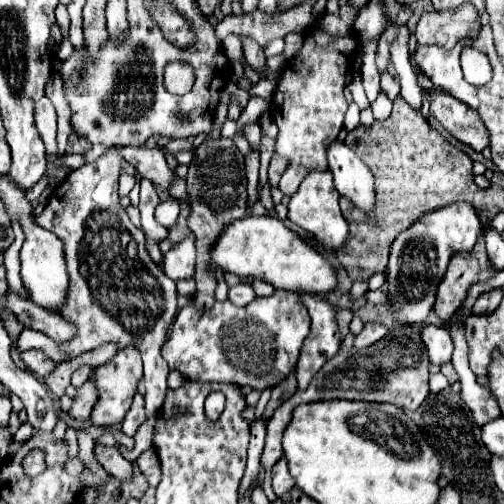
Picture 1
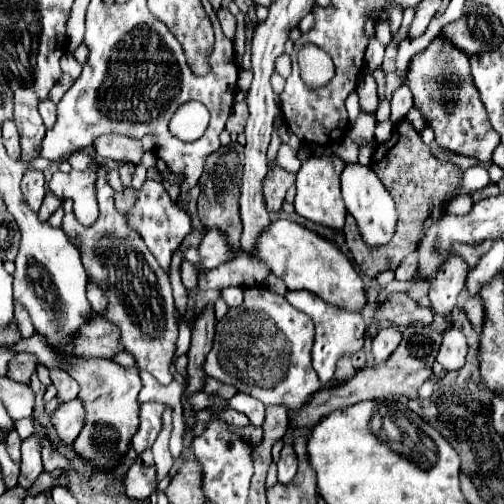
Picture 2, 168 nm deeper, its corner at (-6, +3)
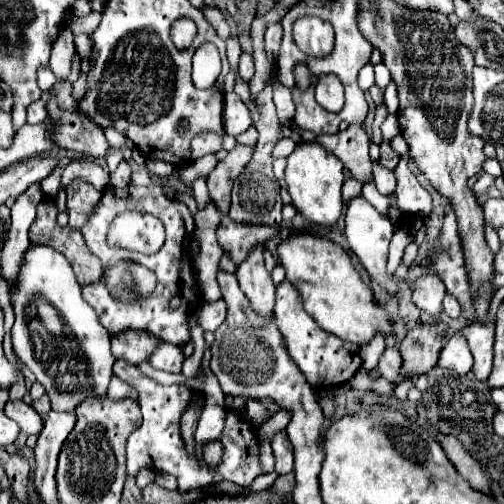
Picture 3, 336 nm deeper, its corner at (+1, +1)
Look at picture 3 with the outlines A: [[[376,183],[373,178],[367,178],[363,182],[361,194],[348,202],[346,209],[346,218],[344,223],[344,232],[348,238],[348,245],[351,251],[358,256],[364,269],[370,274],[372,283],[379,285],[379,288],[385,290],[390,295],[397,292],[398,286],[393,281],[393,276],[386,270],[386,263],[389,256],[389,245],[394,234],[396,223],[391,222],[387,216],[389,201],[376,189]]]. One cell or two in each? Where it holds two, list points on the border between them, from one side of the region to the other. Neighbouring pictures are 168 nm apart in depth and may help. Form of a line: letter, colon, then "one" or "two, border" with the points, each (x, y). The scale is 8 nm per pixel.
A: two, border (360, 194), (379, 212), (386, 214)

